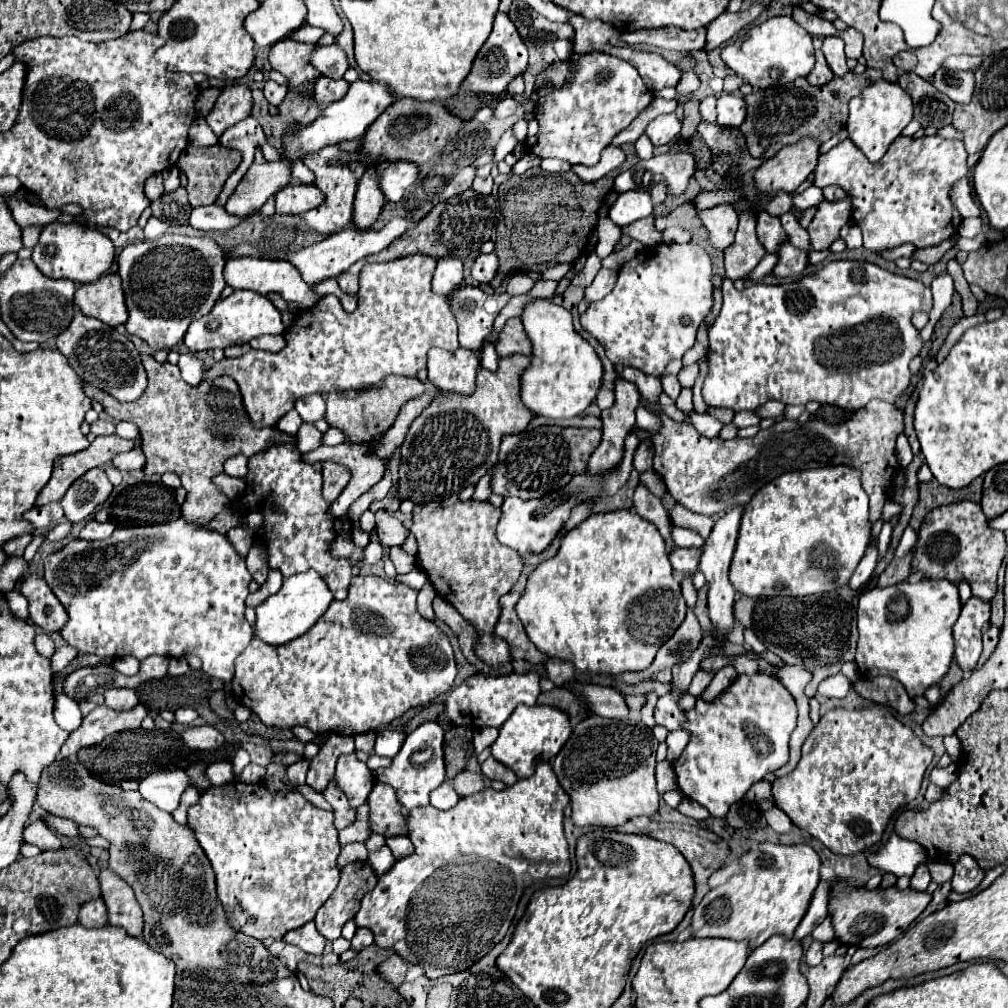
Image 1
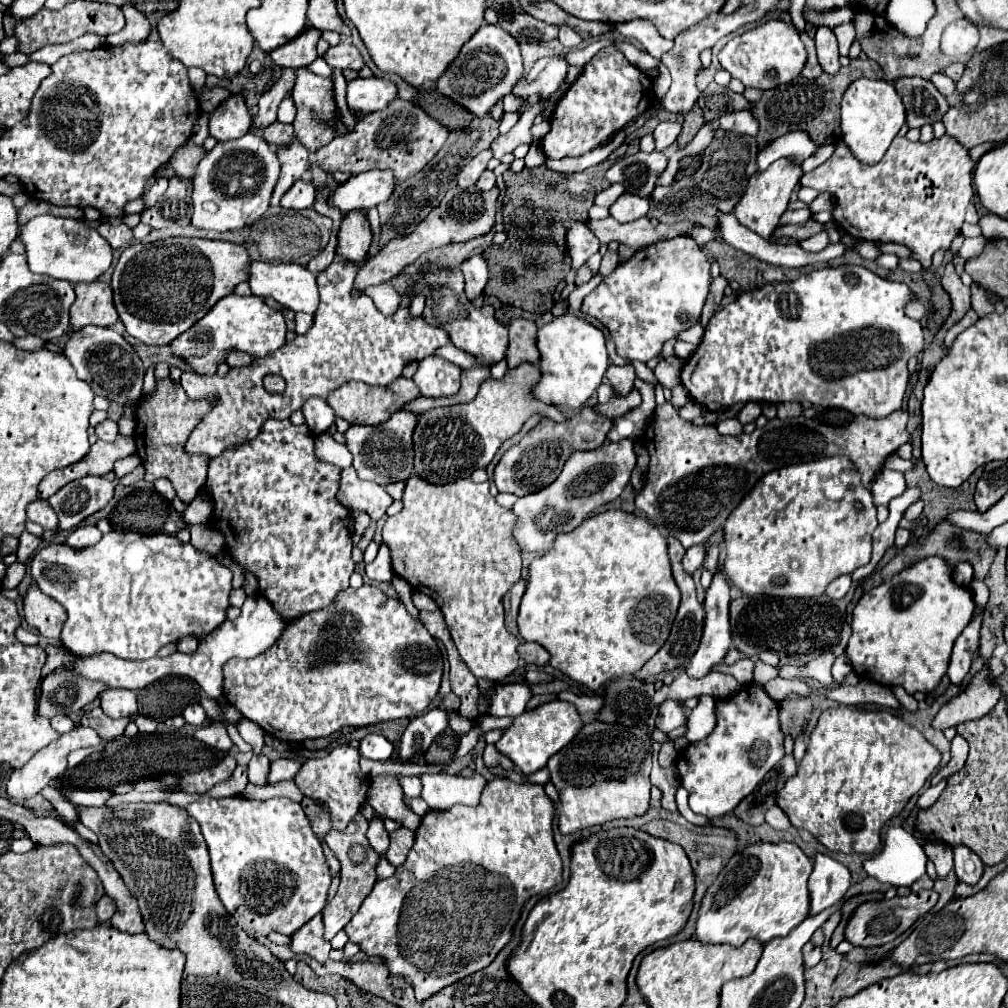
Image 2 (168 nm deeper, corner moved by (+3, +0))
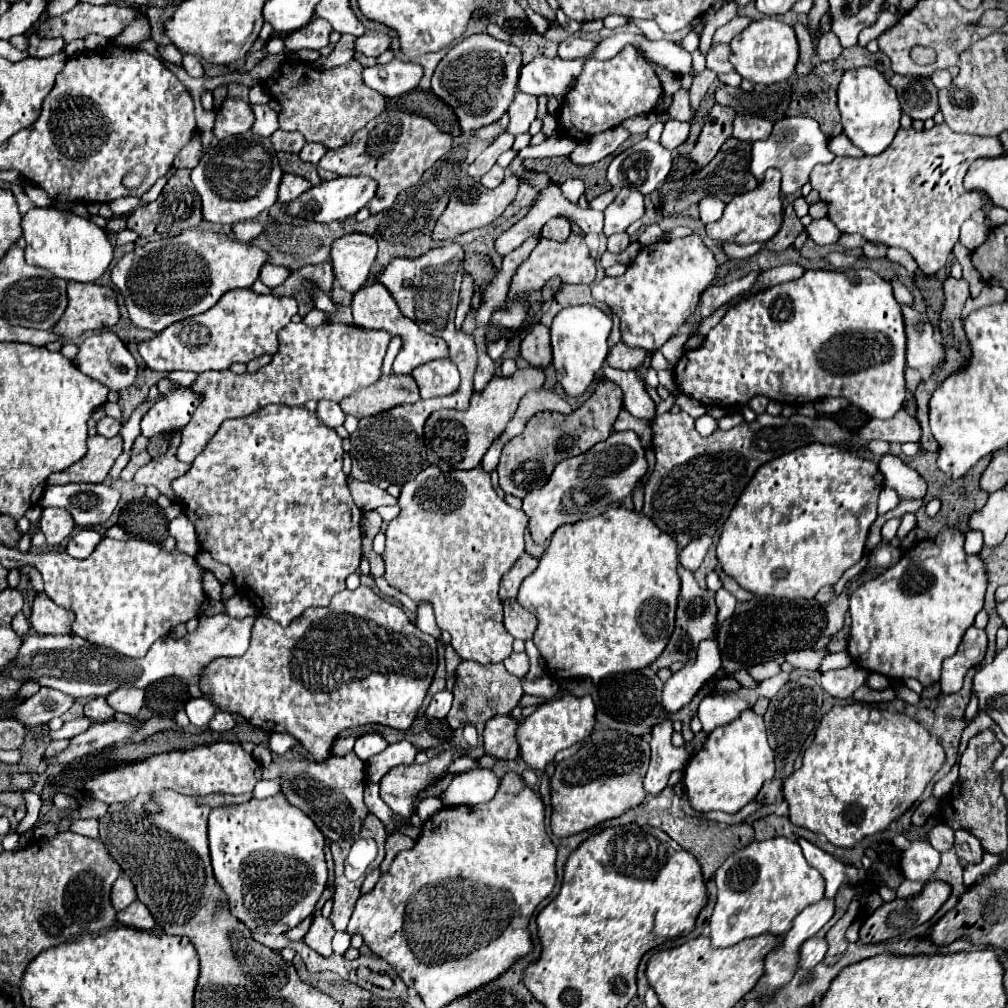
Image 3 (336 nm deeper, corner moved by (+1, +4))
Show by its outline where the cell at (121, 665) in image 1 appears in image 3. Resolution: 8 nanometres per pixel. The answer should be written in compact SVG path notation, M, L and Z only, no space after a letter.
M229 615L201 617L199 627L193 633L187 633L183 639L163 637L153 643L149 653L141 659L121 657L119 653L107 651L105 647L93 645L77 635L27 635L21 643L13 665L9 665L9 677L27 683L35 681L41 687L57 689L75 699L95 699L107 697L113 689L119 687L139 687L145 689L155 681L169 677L199 677L201 669L217 657L239 657L249 647L251 627L255 617L233 619Z

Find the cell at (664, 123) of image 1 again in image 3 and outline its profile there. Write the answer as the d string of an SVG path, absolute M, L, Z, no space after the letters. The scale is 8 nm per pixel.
M667 121L665 131L661 135L661 145L667 149L677 149L681 143L685 143L687 135L689 135L689 123Z

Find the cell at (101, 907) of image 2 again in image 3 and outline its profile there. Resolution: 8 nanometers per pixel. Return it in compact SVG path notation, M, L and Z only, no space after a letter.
M121 875L115 885L113 885L113 891L111 891L111 901L113 901L113 907L117 911L123 911L125 907L129 907L133 901L137 899L137 893L135 893L135 887L131 883L129 877Z

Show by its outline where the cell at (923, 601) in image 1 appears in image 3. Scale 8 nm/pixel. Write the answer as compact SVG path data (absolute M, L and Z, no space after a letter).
M943 527L933 539L919 541L907 549L897 565L889 567L879 577L865 581L851 593L851 635L847 653L851 655L853 663L901 681L909 677L923 685L933 685L939 681L943 659L955 655L965 631L973 625L975 615L983 609L987 589L987 569L983 559L979 555L967 555L963 543L965 535L961 531L955 527Z

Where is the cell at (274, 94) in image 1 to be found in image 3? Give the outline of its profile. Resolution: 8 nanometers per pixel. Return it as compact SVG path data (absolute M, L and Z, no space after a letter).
M253 105L253 113L255 113L255 125L251 129L253 133L261 137L271 137L279 129L277 113L269 105Z

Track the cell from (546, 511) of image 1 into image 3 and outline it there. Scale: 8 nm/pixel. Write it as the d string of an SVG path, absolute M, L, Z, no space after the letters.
M615 431L607 441L593 445L589 453L581 453L573 459L557 463L557 469L551 473L549 481L523 499L523 511L529 517L529 531L533 541L545 543L557 527L565 523L577 523L597 509L603 509L615 501L623 501L633 493L645 473L645 449L635 431Z

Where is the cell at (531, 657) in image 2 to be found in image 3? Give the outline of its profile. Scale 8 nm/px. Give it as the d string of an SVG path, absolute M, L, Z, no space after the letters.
M505 601L503 603L503 625L515 639L531 639L537 627L537 619L533 613L523 609L517 601Z

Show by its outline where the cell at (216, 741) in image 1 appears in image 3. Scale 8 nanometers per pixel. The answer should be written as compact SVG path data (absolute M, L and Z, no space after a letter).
M217 711L217 713L213 715L213 719L209 721L209 727L211 727L213 731L217 731L217 733L221 733L221 731L231 731L231 729L235 727L235 719L233 719L231 713L227 713L227 711Z

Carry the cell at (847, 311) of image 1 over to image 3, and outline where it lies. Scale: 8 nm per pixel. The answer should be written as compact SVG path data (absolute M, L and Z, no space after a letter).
M809 269L801 279L767 287L765 291L741 301L735 307L731 307L727 311L727 315L721 319L721 323L711 329L711 333L707 335L705 343L699 349L683 353L683 357L679 359L679 363L675 367L675 383L677 383L681 393L697 399L705 407L707 405L721 405L721 407L745 405L755 395L765 395L765 397L769 397L773 401L779 401L779 403L805 403L805 401L813 403L817 399L839 397L841 395L841 397L847 397L853 405L861 407L871 417L891 419L903 407L903 401L905 401L903 371L905 371L905 327L903 327L903 317L901 317L899 303L893 297L889 281L881 279L871 269L849 269L849 273L847 271L821 271L821 269L811 271Z

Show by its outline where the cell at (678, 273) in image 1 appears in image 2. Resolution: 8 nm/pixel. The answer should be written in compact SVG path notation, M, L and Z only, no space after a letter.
M675 237L671 241L659 241L655 245L649 245L647 249L639 249L629 261L623 261L617 265L617 269L605 277L599 287L595 291L591 291L583 305L581 311L597 321L601 321L615 347L617 347L617 355L625 357L625 359L637 359L637 361L651 361L655 357L659 357L659 353L663 351L663 345L677 337L681 331L693 327L695 323L699 323L707 293L709 293L709 283L711 283L711 275L709 275L709 259L707 255L701 251L701 247L689 239L689 237Z

